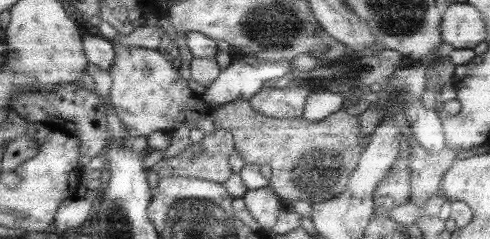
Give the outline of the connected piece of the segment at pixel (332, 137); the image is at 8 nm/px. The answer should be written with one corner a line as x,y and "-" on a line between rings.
234,100
212,110
214,128
232,134
234,150
240,160
250,166
270,166
268,188
286,204
292,206
298,200
322,202
336,198
346,190
346,182
356,168
370,136
360,138
360,120
344,110
326,116
320,122
308,122
306,118
268,118
258,114
248,100

